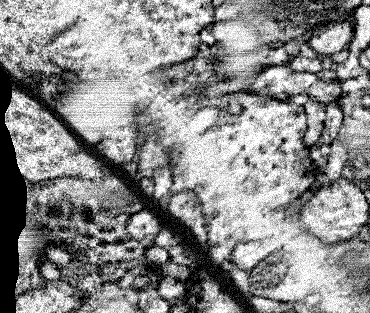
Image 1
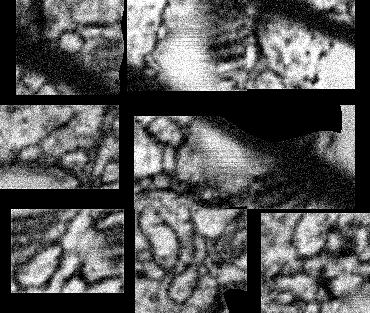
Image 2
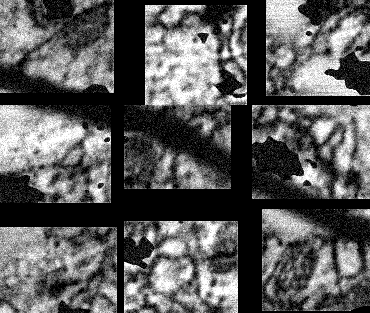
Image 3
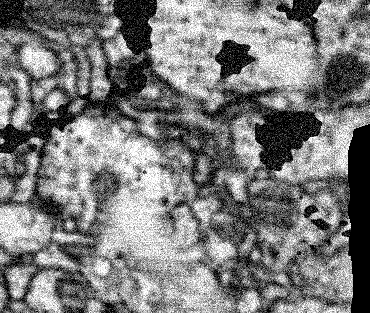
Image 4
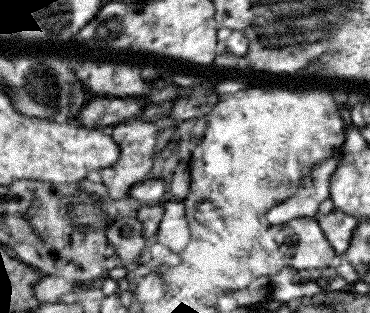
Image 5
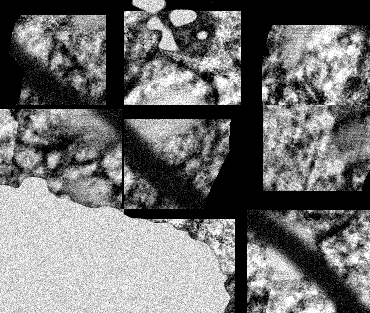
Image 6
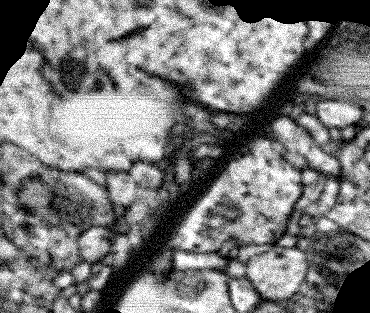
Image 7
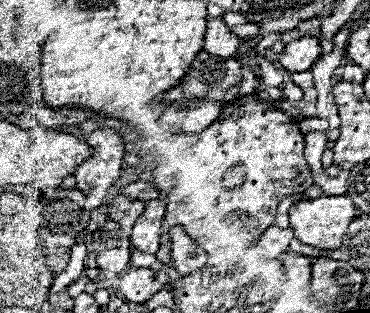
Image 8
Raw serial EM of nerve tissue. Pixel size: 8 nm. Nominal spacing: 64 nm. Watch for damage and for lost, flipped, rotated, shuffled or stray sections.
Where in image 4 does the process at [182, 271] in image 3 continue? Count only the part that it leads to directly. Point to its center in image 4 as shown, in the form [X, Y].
[198, 278]

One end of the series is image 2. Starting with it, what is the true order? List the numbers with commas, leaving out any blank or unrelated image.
2, 1, 7, 5, 4, 8, 6, 3

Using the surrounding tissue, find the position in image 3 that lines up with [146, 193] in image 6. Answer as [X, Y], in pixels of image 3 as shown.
[322, 42]

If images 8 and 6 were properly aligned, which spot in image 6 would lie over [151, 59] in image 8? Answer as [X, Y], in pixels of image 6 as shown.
[269, 161]

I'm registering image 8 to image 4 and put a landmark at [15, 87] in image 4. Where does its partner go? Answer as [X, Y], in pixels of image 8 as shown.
[328, 80]

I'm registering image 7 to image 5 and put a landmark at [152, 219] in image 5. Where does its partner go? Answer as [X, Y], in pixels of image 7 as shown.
[149, 209]

